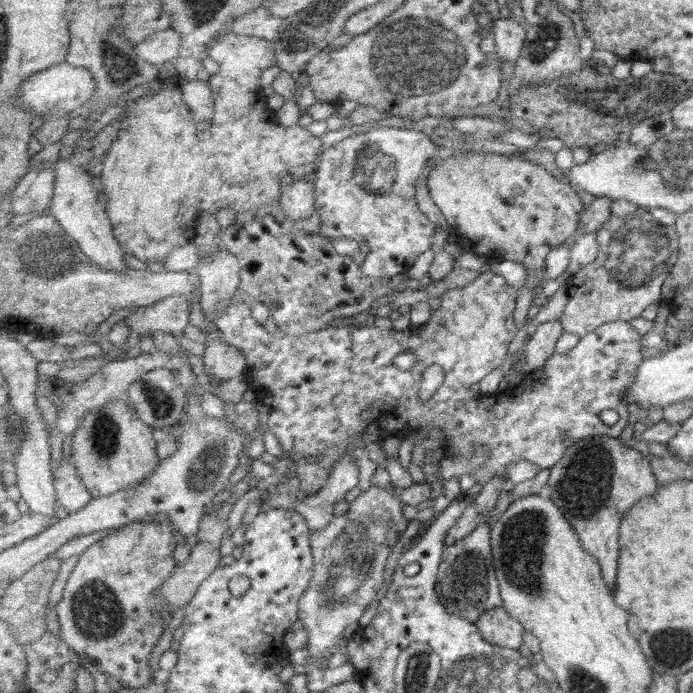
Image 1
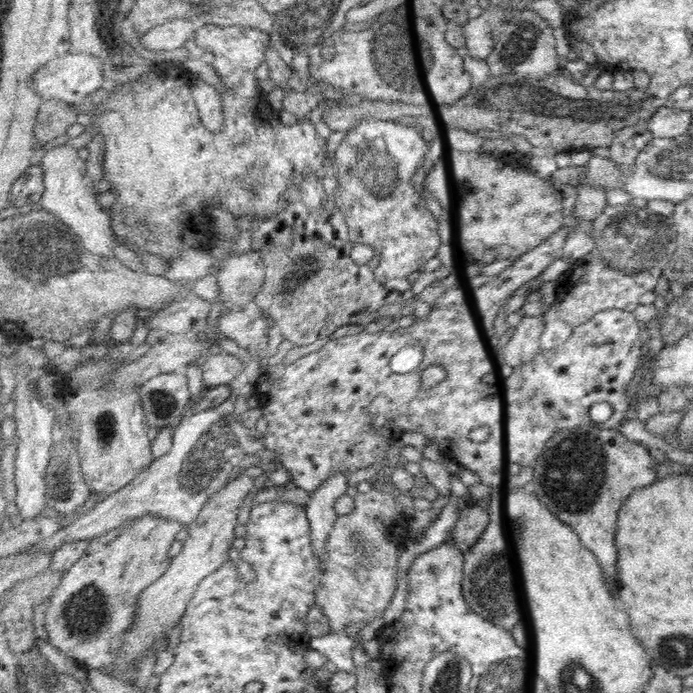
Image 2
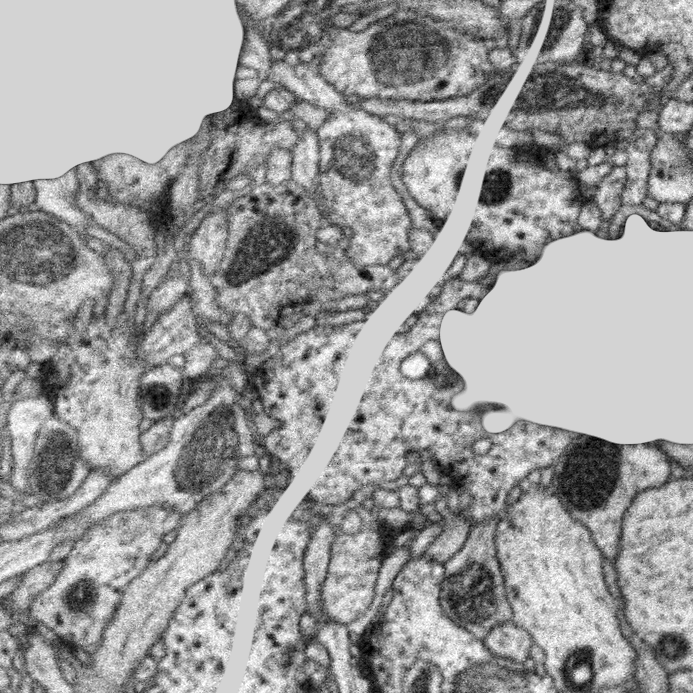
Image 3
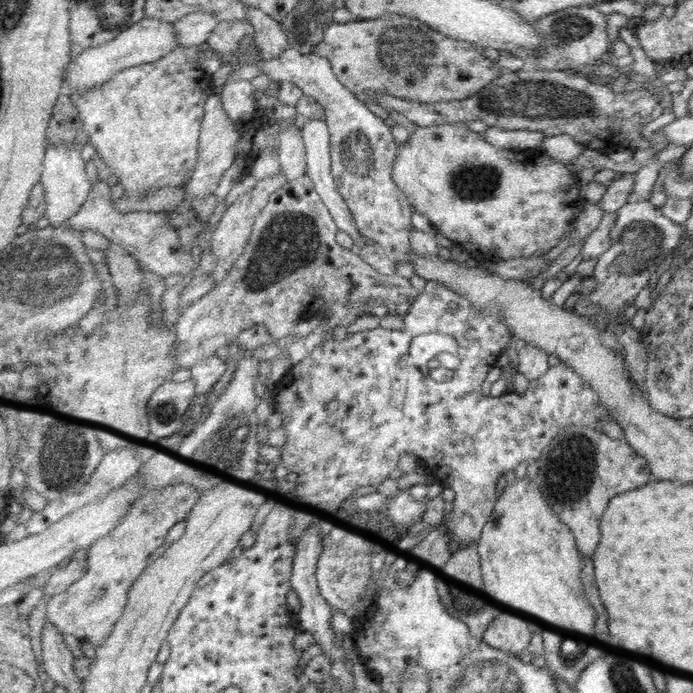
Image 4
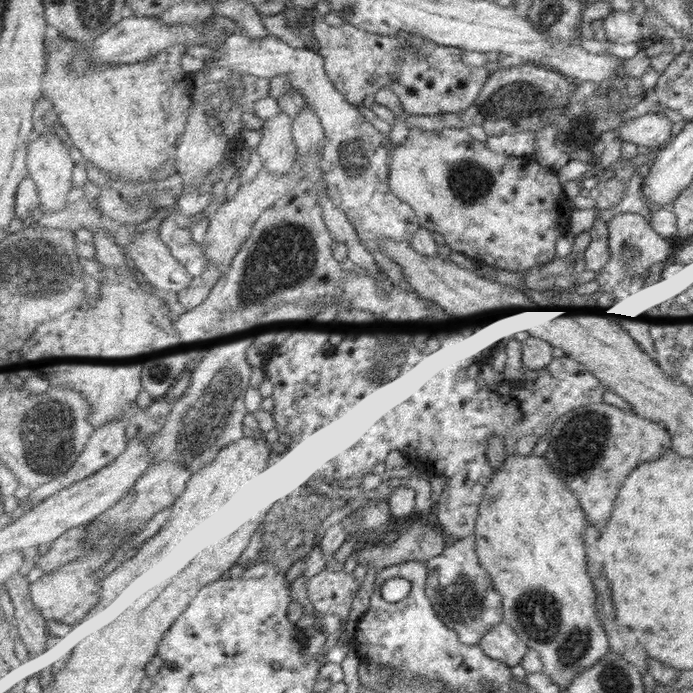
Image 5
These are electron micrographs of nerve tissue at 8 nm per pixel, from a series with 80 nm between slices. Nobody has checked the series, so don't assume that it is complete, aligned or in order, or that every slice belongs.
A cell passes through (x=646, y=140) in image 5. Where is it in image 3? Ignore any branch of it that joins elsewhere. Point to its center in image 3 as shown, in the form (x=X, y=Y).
(x=675, y=117)

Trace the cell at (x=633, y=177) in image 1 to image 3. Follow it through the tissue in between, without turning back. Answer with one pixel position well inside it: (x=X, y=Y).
(x=677, y=176)

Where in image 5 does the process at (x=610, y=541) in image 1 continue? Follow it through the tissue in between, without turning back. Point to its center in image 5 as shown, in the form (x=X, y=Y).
(x=596, y=446)

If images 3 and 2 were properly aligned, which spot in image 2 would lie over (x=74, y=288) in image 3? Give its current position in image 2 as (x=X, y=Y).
(x=78, y=289)

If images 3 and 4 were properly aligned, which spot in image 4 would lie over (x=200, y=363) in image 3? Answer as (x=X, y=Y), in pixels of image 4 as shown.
(x=213, y=377)

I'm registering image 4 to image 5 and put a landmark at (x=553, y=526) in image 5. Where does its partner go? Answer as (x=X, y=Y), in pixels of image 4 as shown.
(x=544, y=545)

